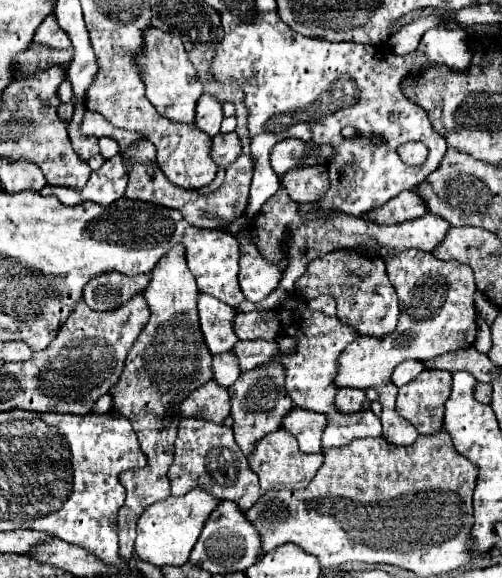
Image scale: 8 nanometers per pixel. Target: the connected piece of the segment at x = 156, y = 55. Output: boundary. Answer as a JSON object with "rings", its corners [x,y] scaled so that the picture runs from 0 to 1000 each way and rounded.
{"rings":[[[295,48],[287,55],[287,76],[283,93],[275,97],[275,111],[283,114],[283,135],[291,142],[291,166],[307,180],[315,197],[347,211],[386,215],[390,176],[402,166],[402,145],[390,131],[386,111],[371,93],[371,83],[363,80],[363,69],[315,48]]]}

